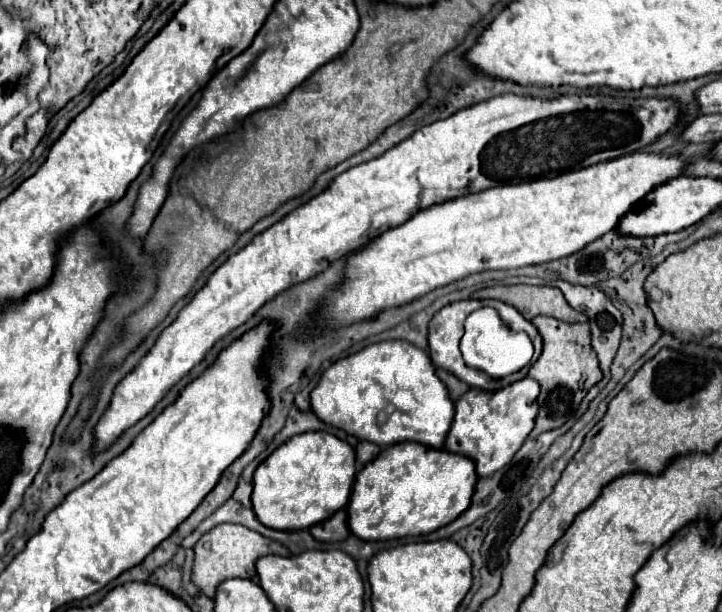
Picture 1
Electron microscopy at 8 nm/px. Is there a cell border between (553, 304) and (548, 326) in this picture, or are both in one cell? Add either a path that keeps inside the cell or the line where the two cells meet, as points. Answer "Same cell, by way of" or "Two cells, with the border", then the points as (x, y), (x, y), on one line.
Two cells, with the border (531, 321), (534, 317), (543, 315), (554, 317), (554, 319), (559, 319), (566, 323), (588, 323)

